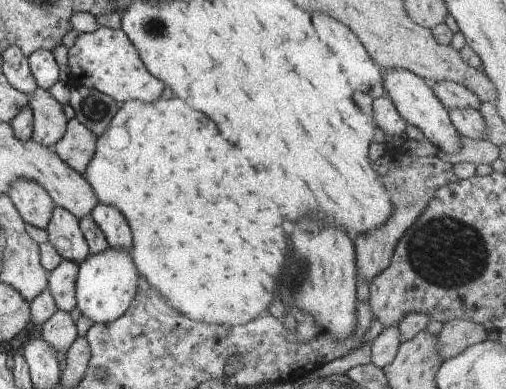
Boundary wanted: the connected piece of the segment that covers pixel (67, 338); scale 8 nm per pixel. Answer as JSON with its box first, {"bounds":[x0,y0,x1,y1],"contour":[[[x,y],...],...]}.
{"bounds":[41,310,77,353],"contour":[[[57,310],[45,324],[42,325],[41,336],[47,344],[51,344],[57,352],[66,353],[73,340],[77,338],[77,327],[69,312]]]}

